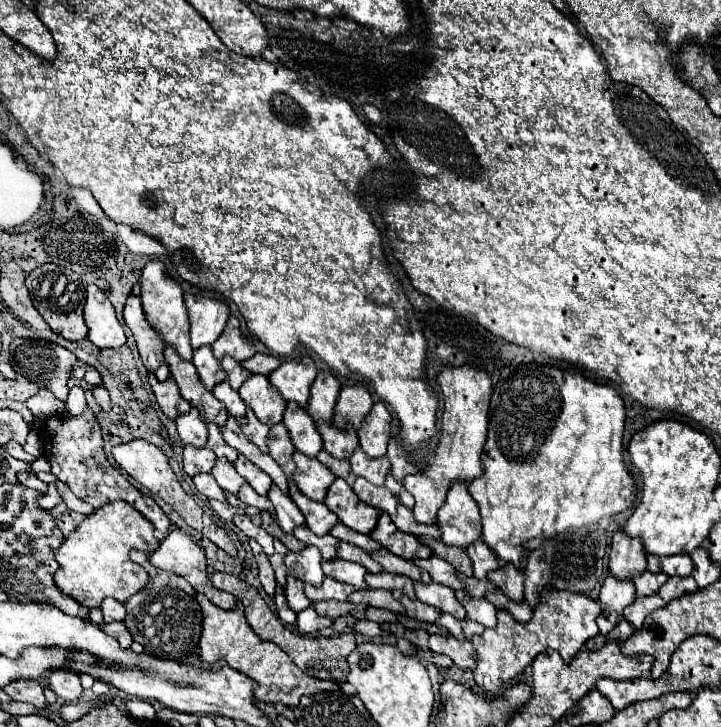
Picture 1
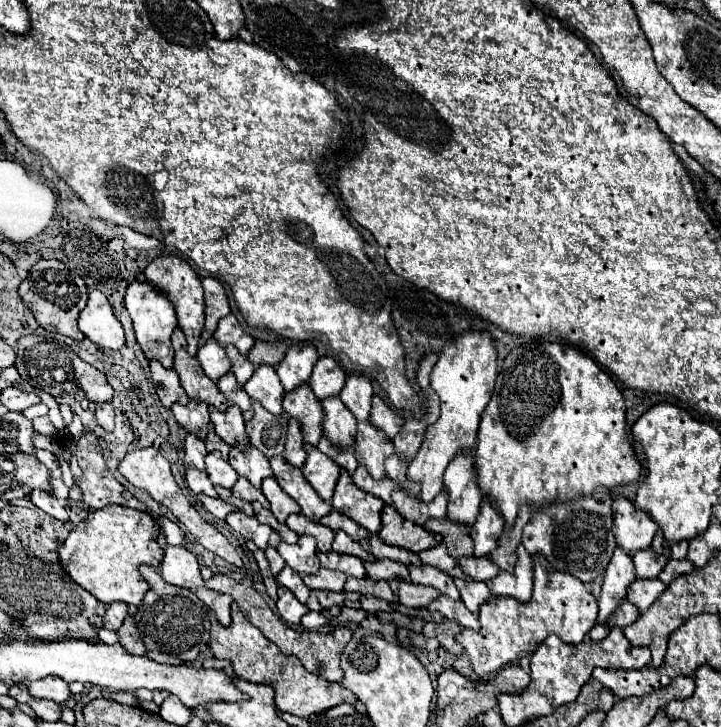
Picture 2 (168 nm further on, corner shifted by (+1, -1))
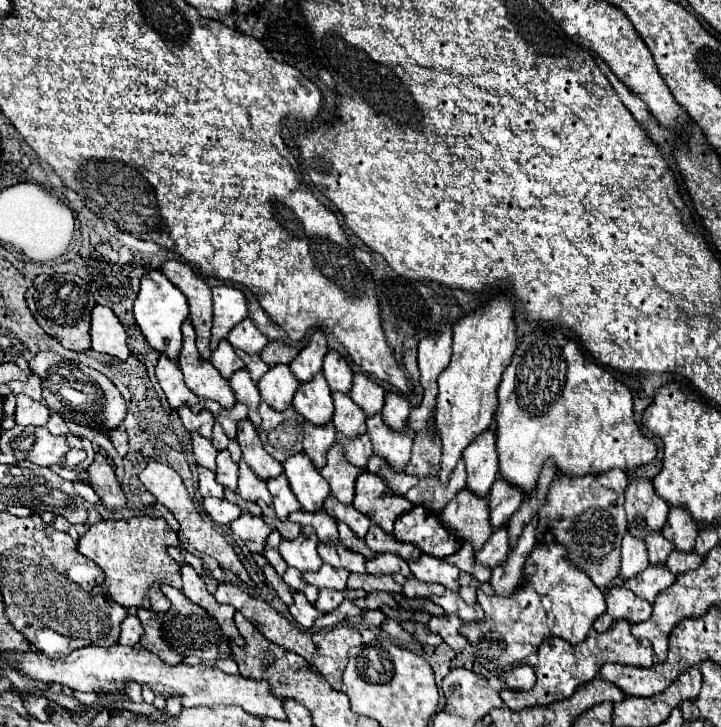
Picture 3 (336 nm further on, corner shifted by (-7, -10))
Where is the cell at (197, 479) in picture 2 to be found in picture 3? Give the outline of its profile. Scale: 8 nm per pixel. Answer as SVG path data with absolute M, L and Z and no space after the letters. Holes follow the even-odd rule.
M199 466L199 490L201 490L201 496L215 496L215 498L223 496L223 486L217 484L215 472L203 466Z

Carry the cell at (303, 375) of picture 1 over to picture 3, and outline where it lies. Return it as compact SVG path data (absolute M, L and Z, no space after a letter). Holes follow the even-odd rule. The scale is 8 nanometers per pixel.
M317 330L309 344L299 352L299 356L289 364L293 374L297 376L299 382L305 382L305 380L311 380L317 372L321 372L321 366L323 366L323 358L327 354L327 338L321 330Z

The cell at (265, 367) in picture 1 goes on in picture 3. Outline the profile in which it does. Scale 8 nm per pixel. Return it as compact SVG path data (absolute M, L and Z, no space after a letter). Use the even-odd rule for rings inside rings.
M269 342L265 350L261 350L261 358L269 364L289 364L299 354L297 346L287 346L285 342Z

